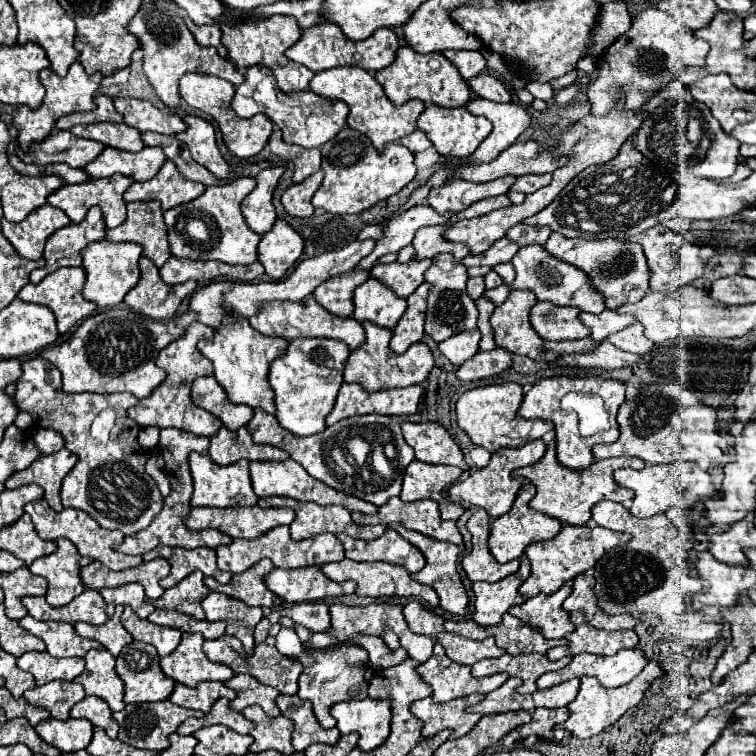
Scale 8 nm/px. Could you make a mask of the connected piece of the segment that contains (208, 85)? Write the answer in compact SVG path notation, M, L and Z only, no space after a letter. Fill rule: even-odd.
M185 74L185 76L181 78L181 82L179 82L179 94L181 94L181 98L183 98L189 106L193 106L193 108L197 108L197 110L201 110L201 112L213 116L213 120L219 124L219 130L221 130L221 134L223 134L225 146L227 146L237 158L243 158L243 160L245 160L245 158L251 158L251 156L259 154L259 152L267 146L267 140L269 140L271 132L273 132L271 120L269 120L265 114L255 114L253 118L239 118L239 116L233 112L233 108L231 108L231 98L233 98L233 94L235 94L235 86L233 86L233 84L229 84L229 82L225 82L225 80L217 78L217 76Z

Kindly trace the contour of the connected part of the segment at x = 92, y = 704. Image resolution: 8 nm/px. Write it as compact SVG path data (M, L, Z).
M87 696L79 704L75 704L71 708L71 718L85 718L93 726L103 728L109 738L117 738L119 726L117 726L117 722L113 718L113 712L109 710L107 702L101 700L101 698L97 698L97 696Z

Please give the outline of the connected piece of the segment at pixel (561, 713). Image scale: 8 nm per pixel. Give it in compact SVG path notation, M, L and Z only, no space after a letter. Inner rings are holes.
M537 708L531 716L531 722L519 726L517 732L521 734L521 738L535 736L535 738L541 738L541 740L557 740L559 730L555 730L553 726L559 724L559 722L565 722L565 718L569 716L567 712L569 712L567 708L555 708L555 710Z

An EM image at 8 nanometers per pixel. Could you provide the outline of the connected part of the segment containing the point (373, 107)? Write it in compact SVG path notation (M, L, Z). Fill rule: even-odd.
M341 66L341 68L331 68L317 72L311 82L311 90L323 98L331 100L343 100L349 106L349 116L347 116L347 126L365 134L377 150L383 150L385 144L395 142L407 134L411 134L417 126L415 120L423 112L425 104L421 100L409 100L403 106L393 106L385 92L381 90L379 82L373 78L373 74L361 70L361 68L351 68L351 66Z

